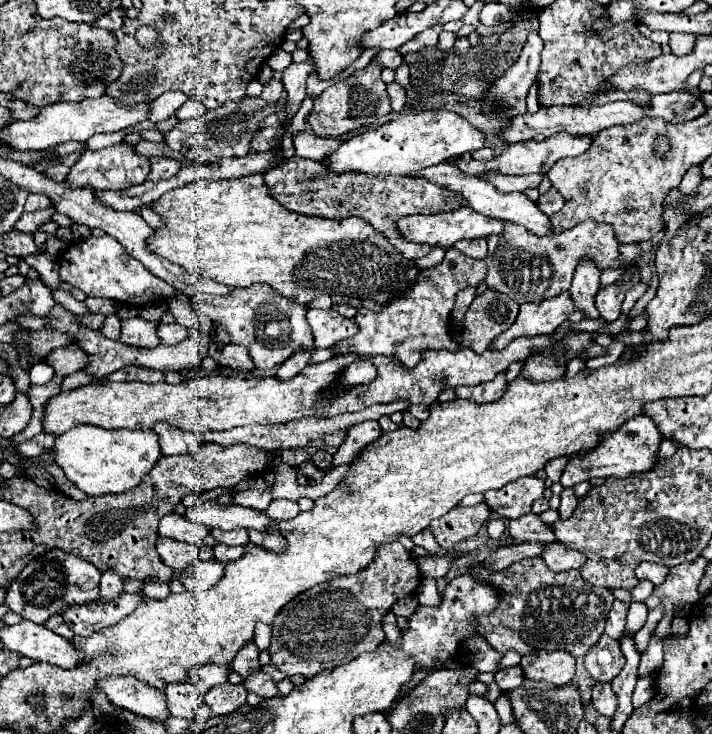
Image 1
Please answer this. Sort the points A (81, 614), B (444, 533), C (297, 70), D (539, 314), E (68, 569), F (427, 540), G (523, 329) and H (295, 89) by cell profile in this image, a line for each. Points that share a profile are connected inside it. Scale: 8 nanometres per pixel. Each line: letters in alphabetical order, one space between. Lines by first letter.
A
B
C H
D G
E
F

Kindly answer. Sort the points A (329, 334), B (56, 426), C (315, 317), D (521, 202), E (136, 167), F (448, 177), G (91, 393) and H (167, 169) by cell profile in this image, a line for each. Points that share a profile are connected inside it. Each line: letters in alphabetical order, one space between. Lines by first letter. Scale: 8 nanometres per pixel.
A C
B G
D F
E
H

